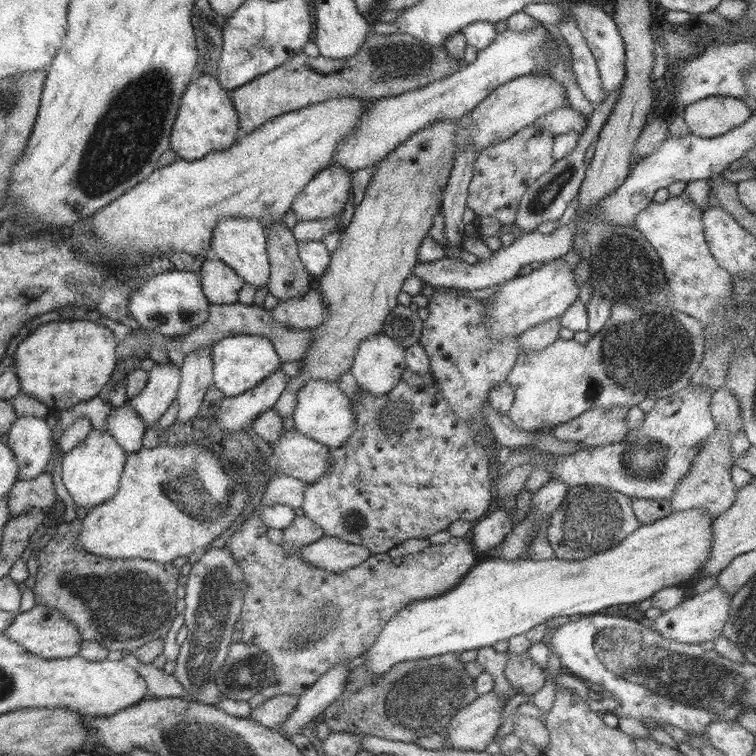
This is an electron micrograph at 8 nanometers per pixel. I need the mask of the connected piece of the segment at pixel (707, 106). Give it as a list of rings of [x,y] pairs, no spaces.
[[[710,95],[682,111],[689,131],[704,138],[720,136],[744,124],[753,112],[740,98]]]

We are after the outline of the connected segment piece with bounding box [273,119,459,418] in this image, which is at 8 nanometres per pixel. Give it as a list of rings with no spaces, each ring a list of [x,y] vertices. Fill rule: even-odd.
[[[437,120],[436,123],[429,124],[428,127],[420,129],[418,132],[412,134],[412,136],[409,136],[389,155],[386,155],[382,161],[377,162],[376,170],[372,172],[372,180],[368,182],[363,201],[357,207],[355,207],[355,215],[352,217],[351,223],[347,227],[343,228],[339,248],[334,253],[331,253],[330,265],[328,265],[328,269],[326,269],[324,275],[320,276],[320,278],[317,278],[318,292],[320,292],[320,296],[325,302],[328,318],[326,318],[326,321],[324,321],[320,327],[316,327],[316,329],[311,330],[313,336],[313,338],[311,338],[311,346],[309,346],[307,354],[305,354],[305,356],[303,356],[303,358],[300,360],[305,364],[304,369],[302,373],[298,375],[298,377],[291,378],[290,383],[288,383],[288,387],[286,387],[286,390],[284,390],[284,393],[282,393],[280,399],[278,402],[276,402],[276,405],[273,406],[273,409],[281,416],[281,418],[285,416],[293,416],[296,402],[298,402],[298,392],[300,388],[304,388],[304,384],[308,384],[310,379],[322,379],[327,380],[326,382],[339,383],[340,376],[347,370],[351,370],[360,343],[363,340],[382,333],[384,322],[388,320],[392,310],[394,310],[393,308],[399,304],[397,298],[400,292],[403,290],[404,282],[406,282],[408,277],[413,274],[414,266],[419,263],[418,254],[421,242],[424,240],[424,237],[429,234],[429,230],[433,225],[436,213],[439,211],[439,208],[441,208],[442,197],[446,185],[448,184],[448,179],[450,178],[450,173],[453,167],[453,154],[455,154],[455,146],[457,145],[458,125],[459,120]]]

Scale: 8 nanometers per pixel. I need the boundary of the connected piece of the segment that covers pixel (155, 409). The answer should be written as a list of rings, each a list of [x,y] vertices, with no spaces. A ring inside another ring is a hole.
[[[168,361],[156,363],[148,374],[148,384],[144,390],[127,403],[136,409],[148,427],[152,427],[177,398],[182,373],[176,363]]]

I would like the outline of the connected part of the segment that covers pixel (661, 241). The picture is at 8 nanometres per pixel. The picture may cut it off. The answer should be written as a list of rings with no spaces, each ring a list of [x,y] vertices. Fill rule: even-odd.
[[[684,192],[662,203],[653,200],[636,216],[634,225],[636,230],[639,230],[645,236],[645,239],[652,245],[654,251],[658,253],[660,261],[662,261],[662,269],[666,272],[666,281],[668,281],[670,292],[672,292],[670,307],[673,310],[688,314],[688,316],[706,324],[712,319],[712,313],[719,306],[728,305],[728,301],[732,297],[733,277],[714,261],[704,234],[702,210],[688,193]]]

